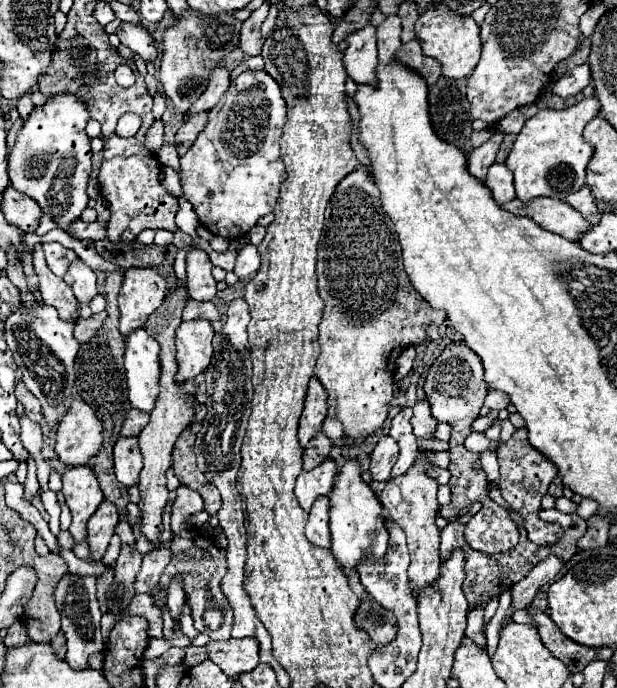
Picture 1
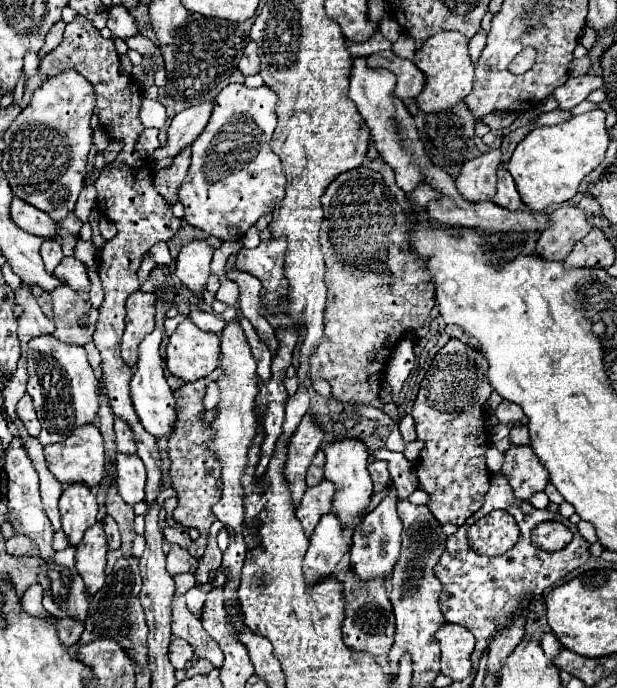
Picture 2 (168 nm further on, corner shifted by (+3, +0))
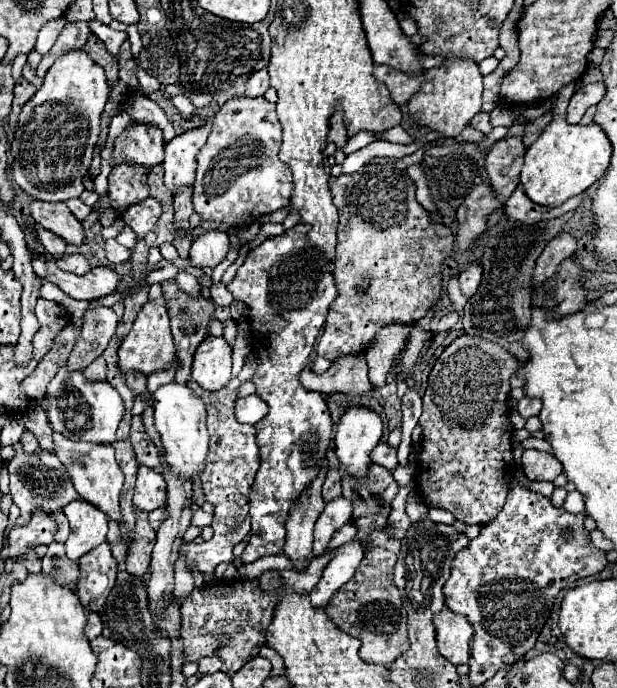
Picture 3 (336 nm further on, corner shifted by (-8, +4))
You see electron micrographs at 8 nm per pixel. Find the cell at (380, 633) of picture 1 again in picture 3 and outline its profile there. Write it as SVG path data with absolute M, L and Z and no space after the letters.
M367 548L355 576L333 594L335 598L331 598L325 608L343 632L361 640L361 658L383 666L389 666L407 650L407 614L399 590L393 584L395 562L397 556L385 548Z

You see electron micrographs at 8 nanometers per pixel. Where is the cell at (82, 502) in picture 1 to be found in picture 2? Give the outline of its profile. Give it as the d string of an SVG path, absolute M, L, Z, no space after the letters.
M84 484L64 486L64 492L60 496L60 516L68 546L76 546L82 540L84 532L96 524L96 514L98 504L90 488Z

